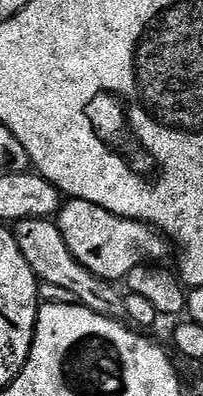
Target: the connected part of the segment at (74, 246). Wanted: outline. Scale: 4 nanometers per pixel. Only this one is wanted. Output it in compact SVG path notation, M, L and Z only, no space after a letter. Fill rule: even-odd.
M67 199L58 210L56 223L72 258L76 258L84 270L92 270L92 274L111 282L125 281L130 270L142 265L164 261L171 248L157 228L124 218L117 211L96 206L96 202Z

